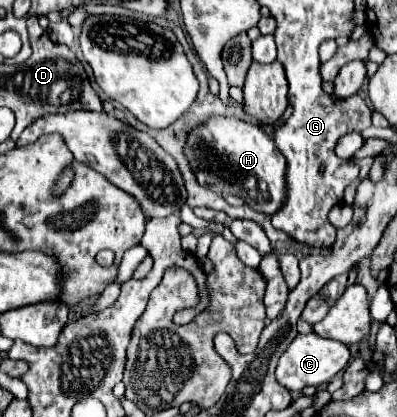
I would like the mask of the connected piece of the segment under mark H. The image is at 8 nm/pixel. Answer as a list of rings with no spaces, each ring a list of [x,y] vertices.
[[[235,116],[217,118],[195,128],[185,146],[187,160],[199,178],[199,184],[211,186],[221,194],[233,194],[245,200],[257,212],[275,214],[287,200],[287,162],[283,154],[277,150],[275,142],[255,124],[247,120],[239,120]]]

